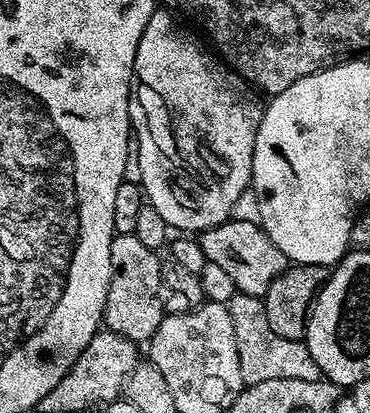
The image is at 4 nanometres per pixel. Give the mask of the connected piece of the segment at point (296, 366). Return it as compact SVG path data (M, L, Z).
M236 292L235 298L228 301L227 309L232 317L233 334L237 343L237 356L240 360L241 379L244 385L262 383L265 379L309 379L320 380L321 374L313 355L309 355L306 340L290 341L276 335L269 327L262 297Z

